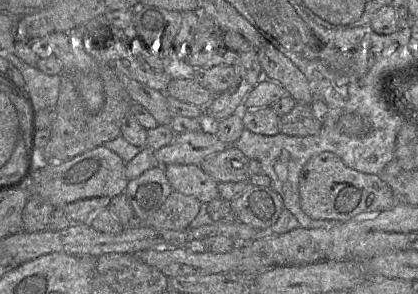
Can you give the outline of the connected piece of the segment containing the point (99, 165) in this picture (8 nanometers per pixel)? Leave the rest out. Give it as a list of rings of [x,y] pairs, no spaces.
[[[102,145],[72,159],[50,163],[36,170],[32,180],[26,187],[29,188],[30,197],[32,195],[39,195],[49,200],[55,208],[61,209],[72,223],[88,224],[95,211],[106,208],[115,196],[124,193],[129,182],[125,175],[125,166],[126,163],[115,152]]]

